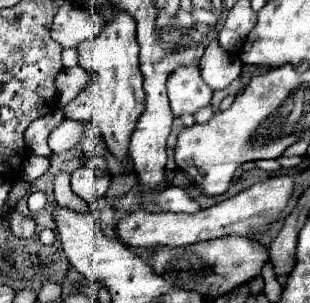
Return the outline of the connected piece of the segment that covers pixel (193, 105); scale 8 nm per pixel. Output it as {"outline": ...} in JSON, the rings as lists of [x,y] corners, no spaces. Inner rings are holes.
{"outline":[[[178,66],[168,76],[168,98],[174,116],[196,114],[210,104],[212,90],[202,80],[198,66]]]}

